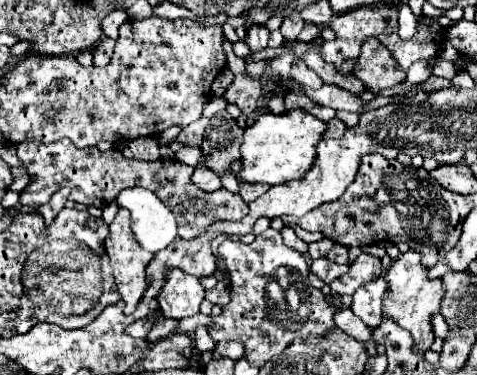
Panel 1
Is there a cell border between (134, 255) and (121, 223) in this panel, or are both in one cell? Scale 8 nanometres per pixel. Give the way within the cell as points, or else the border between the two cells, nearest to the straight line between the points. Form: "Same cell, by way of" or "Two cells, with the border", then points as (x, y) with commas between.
Same cell, by way of (123, 241)

